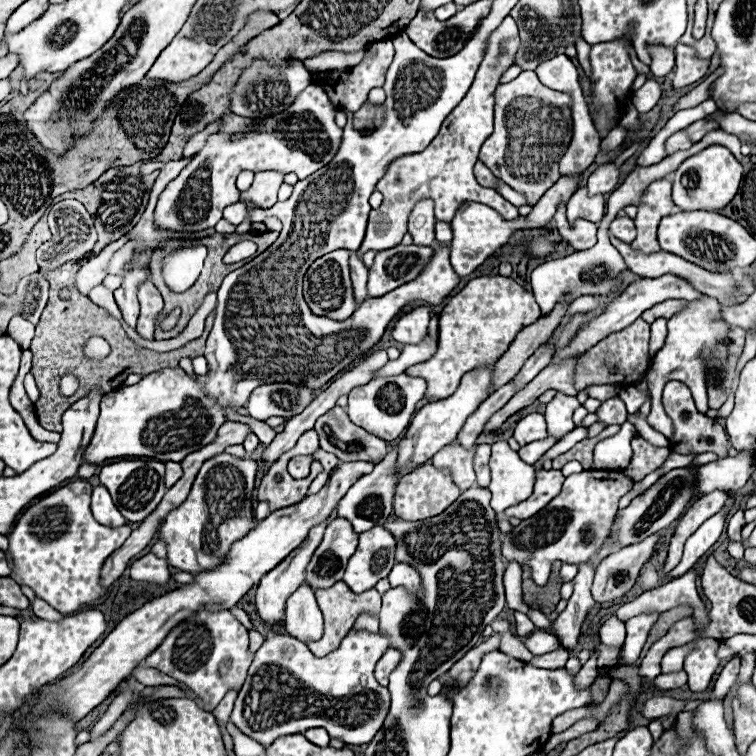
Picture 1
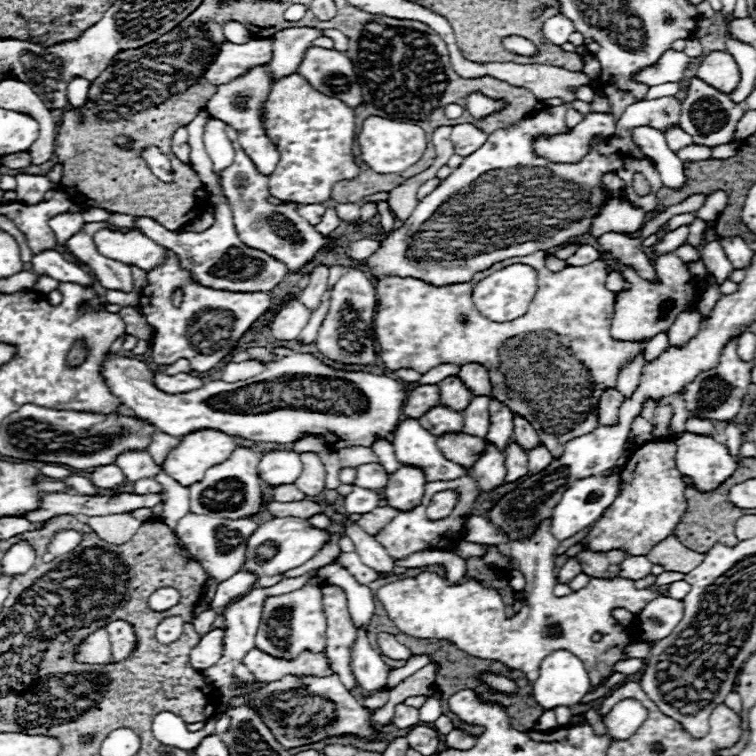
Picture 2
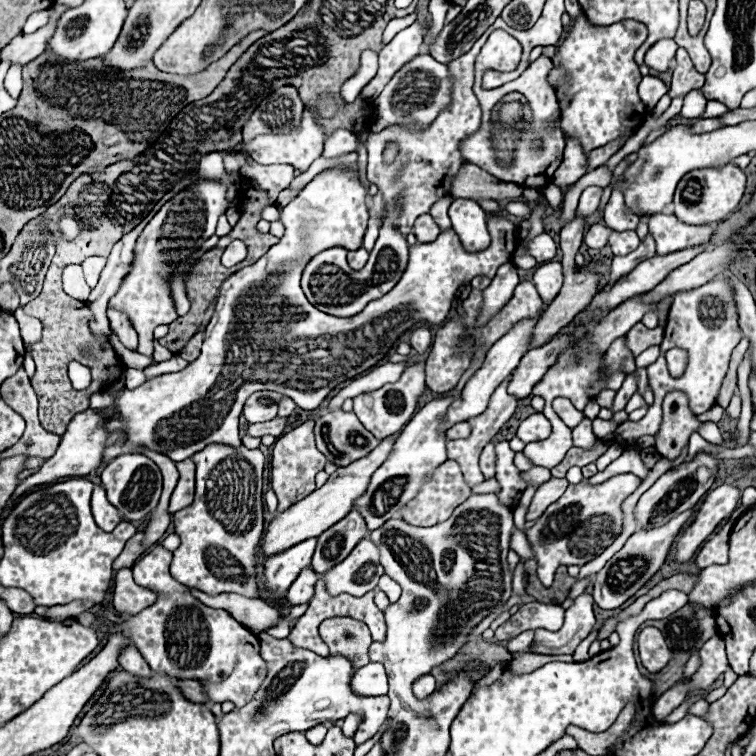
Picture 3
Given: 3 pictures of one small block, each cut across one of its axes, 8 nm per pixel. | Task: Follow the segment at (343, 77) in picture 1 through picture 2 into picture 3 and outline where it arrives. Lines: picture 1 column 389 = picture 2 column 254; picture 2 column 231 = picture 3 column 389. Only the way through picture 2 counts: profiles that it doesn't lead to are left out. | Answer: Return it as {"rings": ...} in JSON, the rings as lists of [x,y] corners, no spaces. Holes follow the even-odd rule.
{"rings":[[[414,22],[412,26],[400,30],[390,44],[386,44],[380,52],[380,68],[378,74],[370,80],[370,84],[362,90],[362,98],[374,100],[382,88],[392,80],[394,72],[398,72],[408,60],[416,58],[420,54],[422,46],[422,32],[424,32],[424,22]]]}

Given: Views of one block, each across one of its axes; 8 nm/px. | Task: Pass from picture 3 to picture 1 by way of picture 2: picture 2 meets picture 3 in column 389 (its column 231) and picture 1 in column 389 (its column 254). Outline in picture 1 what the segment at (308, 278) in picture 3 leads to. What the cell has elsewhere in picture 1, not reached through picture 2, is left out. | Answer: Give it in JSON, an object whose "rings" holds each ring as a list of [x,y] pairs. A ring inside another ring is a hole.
{"rings":[[[396,246],[378,252],[374,258],[374,266],[370,268],[368,296],[384,296],[400,284],[410,282],[422,272],[422,268],[426,266],[426,262],[430,262],[432,256],[432,246]]]}

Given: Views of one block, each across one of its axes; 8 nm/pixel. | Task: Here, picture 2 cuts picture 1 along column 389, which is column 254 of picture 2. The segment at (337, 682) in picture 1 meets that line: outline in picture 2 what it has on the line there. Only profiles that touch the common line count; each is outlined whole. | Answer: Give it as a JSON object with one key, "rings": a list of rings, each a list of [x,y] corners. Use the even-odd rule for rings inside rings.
{"rings":[[[322,578],[310,580],[304,588],[280,596],[272,596],[264,602],[264,620],[258,628],[254,648],[278,656],[284,660],[294,660],[302,652],[322,652],[326,654],[326,618],[322,614],[322,594],[320,594]],[[430,662],[406,680],[402,680],[398,686],[389,691],[392,697],[382,710],[370,710],[362,708],[362,704],[352,698],[350,692],[346,692],[344,684],[340,682],[338,674],[332,672],[330,676],[284,676],[280,680],[268,682],[264,688],[260,688],[254,694],[238,696],[230,700],[230,706],[252,706],[258,716],[262,716],[264,724],[274,732],[274,738],[284,746],[284,748],[296,748],[302,744],[318,742],[322,738],[339,737],[342,735],[355,735],[363,740],[372,741],[381,734],[383,727],[391,723],[396,704],[404,701],[408,697],[432,696],[434,694],[434,680],[438,674],[440,666]],[[274,694],[290,694],[290,698],[274,698]]]}

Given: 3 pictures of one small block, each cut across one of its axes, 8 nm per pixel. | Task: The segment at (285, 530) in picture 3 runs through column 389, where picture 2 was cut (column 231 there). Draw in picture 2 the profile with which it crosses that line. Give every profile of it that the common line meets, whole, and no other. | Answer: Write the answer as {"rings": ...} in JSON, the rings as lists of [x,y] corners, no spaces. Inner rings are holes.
{"rings":[[[198,430],[182,438],[182,444],[168,454],[162,470],[178,484],[190,486],[202,480],[206,468],[228,460],[236,446],[234,436],[218,430]]]}

